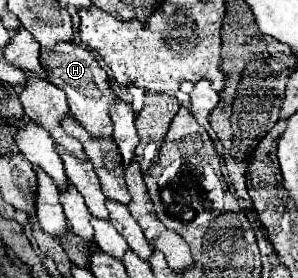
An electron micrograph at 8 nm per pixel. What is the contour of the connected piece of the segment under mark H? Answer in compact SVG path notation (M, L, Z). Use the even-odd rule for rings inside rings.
M65 41L65 43L57 43L57 47L51 47L51 49L41 47L39 55L41 55L41 65L47 71L47 79L53 85L57 85L59 89L65 91L71 115L93 137L111 135L113 133L113 123L111 123L111 117L109 117L109 107L115 103L117 95L111 91L107 73L97 63L93 53L75 45L75 43L71 43L71 41Z

